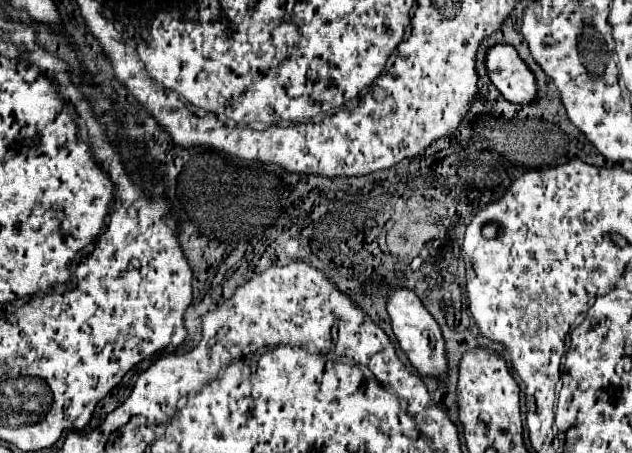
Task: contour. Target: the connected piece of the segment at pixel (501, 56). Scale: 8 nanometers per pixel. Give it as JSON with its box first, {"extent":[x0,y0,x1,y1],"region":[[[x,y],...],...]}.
{"extent":[487,44,537,106],"region":[[[497,44],[487,52],[491,82],[511,104],[529,106],[537,102],[537,82],[533,72],[509,44]]]}

